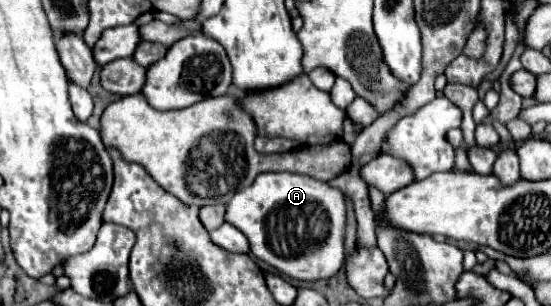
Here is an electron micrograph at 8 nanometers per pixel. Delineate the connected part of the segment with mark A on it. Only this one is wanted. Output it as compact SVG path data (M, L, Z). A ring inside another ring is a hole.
M292 172L258 176L250 188L234 194L226 208L226 222L234 224L246 234L256 258L294 280L326 280L334 276L344 264L344 194L328 182L316 180L312 176ZM270 214L272 218L268 218ZM298 218L300 226L296 222Z

